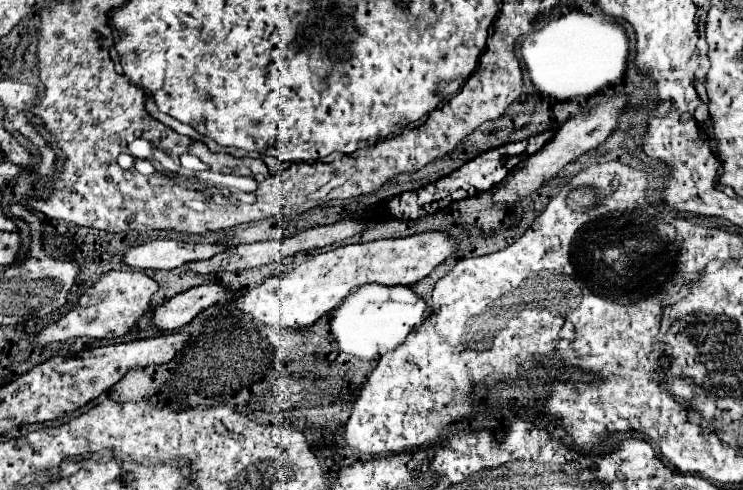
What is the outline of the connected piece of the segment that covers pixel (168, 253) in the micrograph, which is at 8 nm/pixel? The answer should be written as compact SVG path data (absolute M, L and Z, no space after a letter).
M153 240L123 254L123 262L139 270L173 270L195 260L209 260L225 252L221 244L187 244L177 240Z

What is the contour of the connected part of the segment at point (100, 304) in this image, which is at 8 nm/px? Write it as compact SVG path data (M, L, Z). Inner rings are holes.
M127 270L127 272L109 272L101 276L97 284L93 284L77 302L77 306L67 312L61 320L49 324L43 328L37 336L37 342L41 346L51 344L51 342L63 342L69 338L85 336L85 338L95 338L95 340L113 340L129 334L133 326L139 324L139 320L145 316L145 312L151 312L151 296L159 290L159 284L139 272L139 270Z

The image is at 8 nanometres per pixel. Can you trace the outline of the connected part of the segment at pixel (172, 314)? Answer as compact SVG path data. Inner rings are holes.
M225 284L195 286L183 294L177 294L177 298L171 298L165 304L161 304L155 310L153 322L157 326L161 326L161 330L177 330L177 328L189 324L205 308L227 302L235 294L237 292Z

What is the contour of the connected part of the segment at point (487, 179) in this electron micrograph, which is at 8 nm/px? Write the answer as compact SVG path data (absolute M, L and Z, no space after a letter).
M547 130L547 132L541 132L541 134L535 134L531 138L525 138L521 142L511 142L511 144L505 144L505 146L497 146L489 152L483 152L481 156L469 160L467 164L463 164L459 170L451 172L449 176L425 186L425 188L419 188L419 190L413 190L413 192L403 192L391 200L385 202L385 210L393 216L393 218L409 218L409 220L415 220L415 218L421 218L421 216L427 216L427 214L433 214L445 206L449 206L453 200L461 200L461 198L469 198L469 196L475 196L475 192L485 192L485 190L491 190L495 184L503 182L507 178L507 174L523 162L523 158L529 158L533 156L537 150L541 150L545 146L545 142L549 142L553 138L555 130Z

